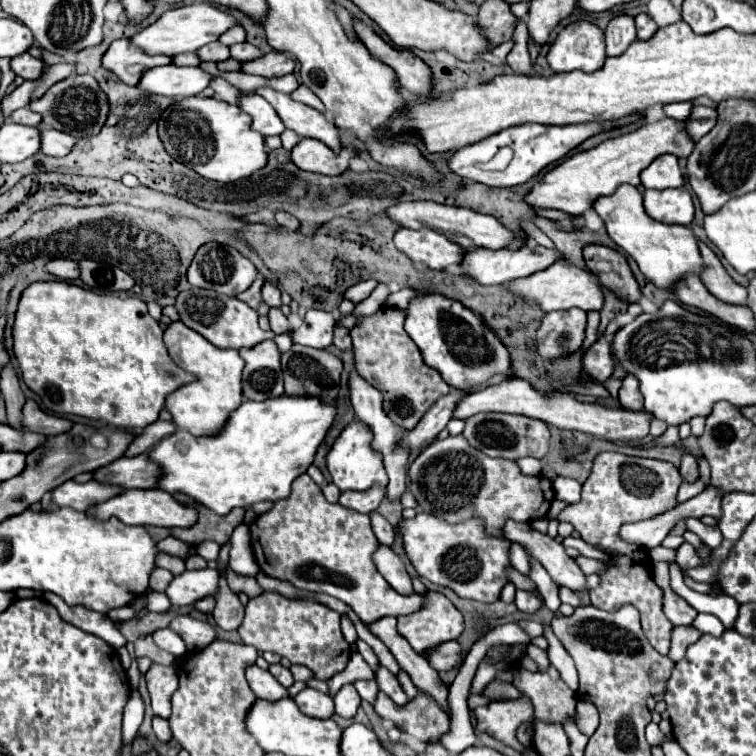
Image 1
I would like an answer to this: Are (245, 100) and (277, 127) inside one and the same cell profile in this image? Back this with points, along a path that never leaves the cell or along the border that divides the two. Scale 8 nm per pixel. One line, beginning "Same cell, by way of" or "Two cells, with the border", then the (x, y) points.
Same cell, by way of (263, 115)

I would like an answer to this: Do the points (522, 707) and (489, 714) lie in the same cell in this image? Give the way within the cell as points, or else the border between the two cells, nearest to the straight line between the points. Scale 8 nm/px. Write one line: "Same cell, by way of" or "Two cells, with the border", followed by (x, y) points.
Same cell, by way of (494, 712)

